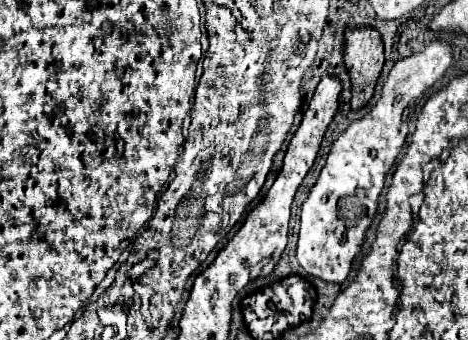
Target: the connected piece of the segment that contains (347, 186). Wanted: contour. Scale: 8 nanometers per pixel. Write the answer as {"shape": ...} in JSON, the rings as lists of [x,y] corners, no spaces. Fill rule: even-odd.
{"shape":[[[435,40],[423,52],[395,62],[383,84],[379,102],[333,142],[325,168],[301,208],[297,260],[307,274],[325,282],[345,282],[361,250],[365,232],[377,214],[385,174],[406,143],[409,131],[408,125],[403,124],[403,110],[411,100],[421,98],[427,88],[435,86],[449,66],[451,46],[443,40]]]}

